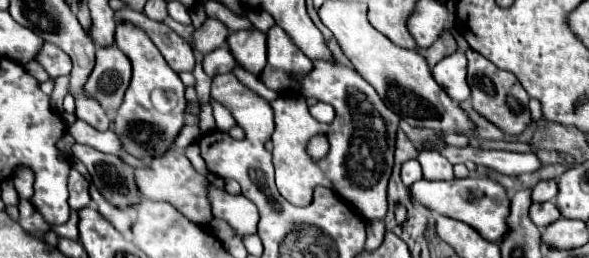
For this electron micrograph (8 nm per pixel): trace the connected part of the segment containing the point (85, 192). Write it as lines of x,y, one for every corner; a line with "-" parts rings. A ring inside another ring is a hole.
71,168
68,179
69,207
73,211
79,211
91,203
89,194
90,183
75,169
-
87,184
87,189
86,189

